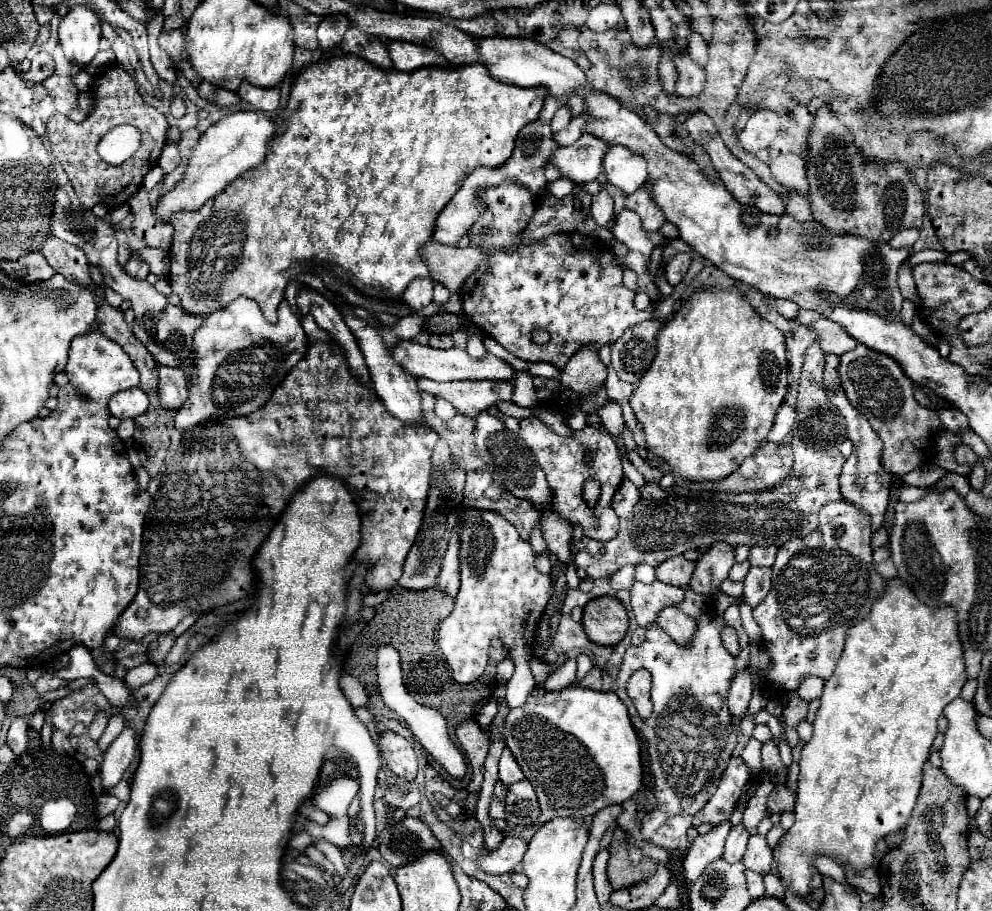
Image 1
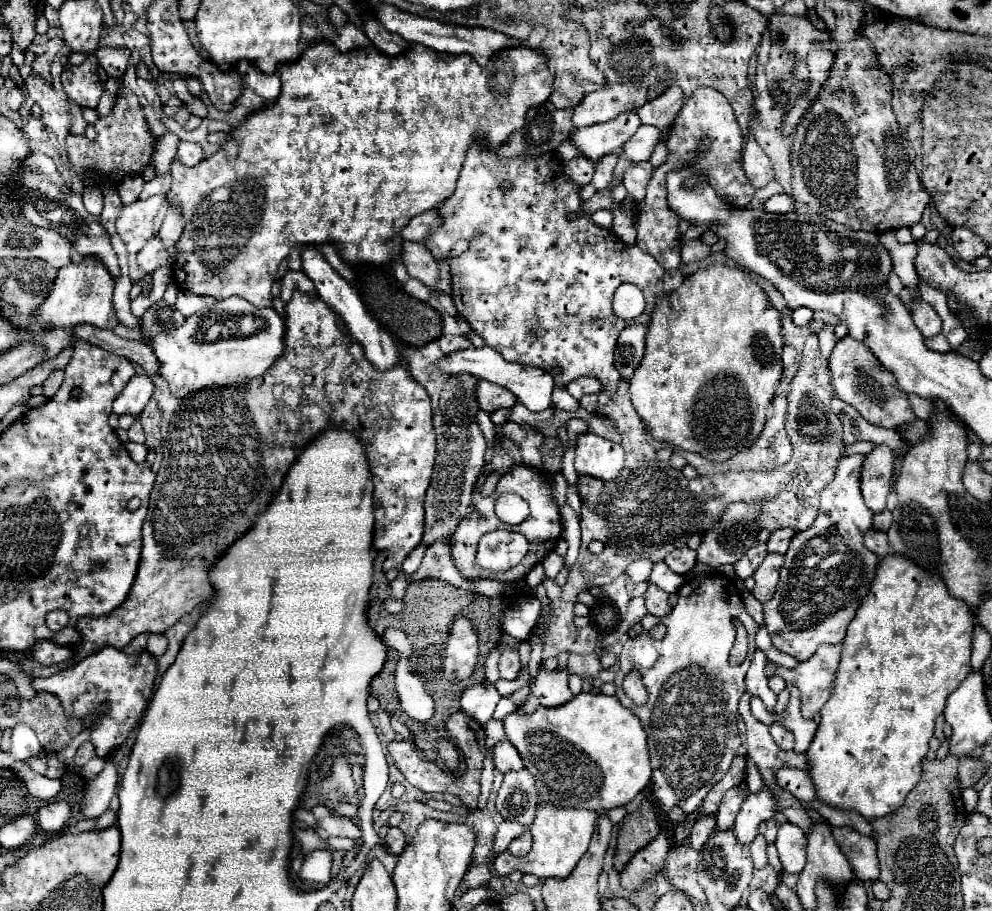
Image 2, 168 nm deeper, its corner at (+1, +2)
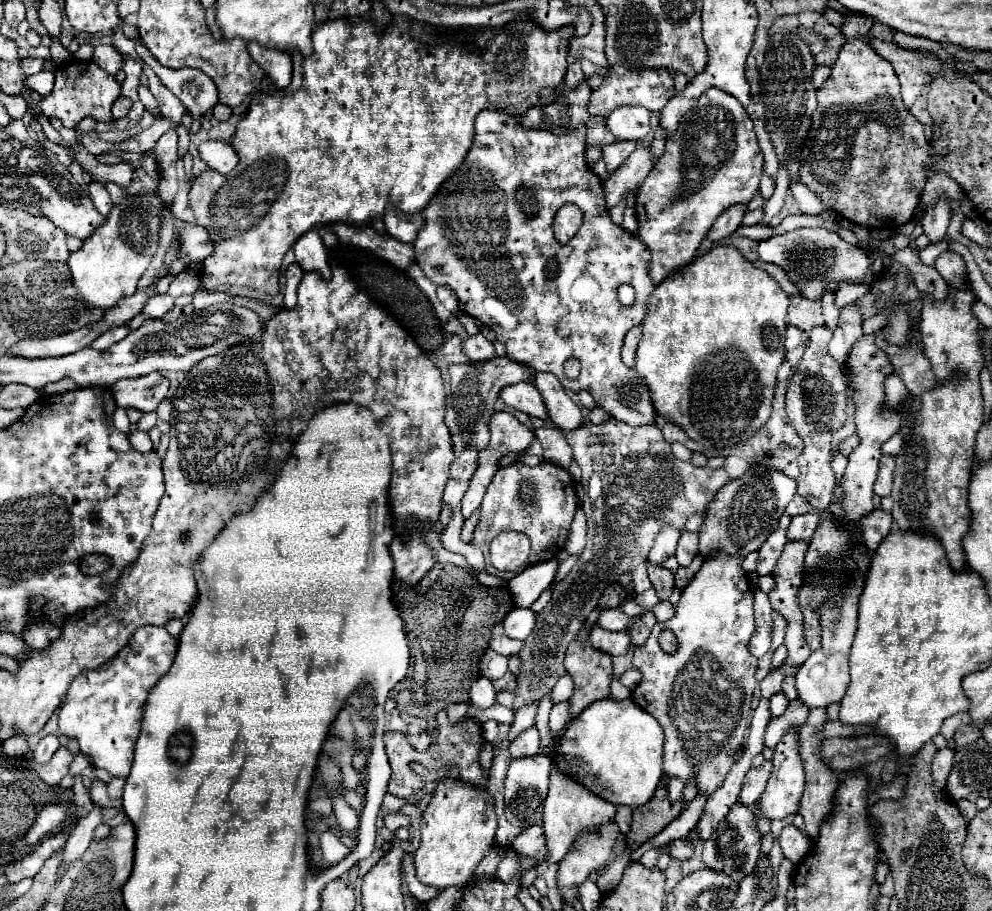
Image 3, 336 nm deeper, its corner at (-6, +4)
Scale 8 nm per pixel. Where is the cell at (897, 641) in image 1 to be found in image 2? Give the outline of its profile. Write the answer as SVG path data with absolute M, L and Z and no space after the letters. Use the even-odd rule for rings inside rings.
M890 554L890 556L886 556L886 560L878 562L876 578L870 584L870 592L860 602L860 608L858 608L854 620L848 626L848 632L846 632L846 638L844 638L842 660L840 660L840 668L838 668L838 674L836 674L836 684L834 684L830 700L820 710L822 720L820 720L818 732L816 732L812 744L810 744L808 752L806 752L808 754L808 764L810 764L810 776L814 780L816 796L820 800L824 800L826 804L834 806L834 808L840 808L840 810L858 810L868 820L886 816L886 814L894 812L896 808L900 808L904 804L906 794L920 780L920 774L922 774L920 762L922 762L922 758L928 752L928 740L934 734L934 720L944 712L946 700L954 692L954 688L972 670L970 654L972 654L974 622L976 622L976 618L970 616L970 610L966 608L966 604L962 604L962 600L950 596L946 592L946 584L942 584L942 580L938 580L938 576L930 576L930 572L922 572L922 568L918 568L918 564L914 564L912 560L906 560L906 556Z

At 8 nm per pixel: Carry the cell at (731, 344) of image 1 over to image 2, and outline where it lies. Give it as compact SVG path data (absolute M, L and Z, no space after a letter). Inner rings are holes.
M716 262L686 276L670 294L662 294L646 332L646 352L630 376L630 394L636 412L656 440L724 462L748 448L762 432L766 406L774 398L782 374L780 312L770 306L768 294L748 272Z

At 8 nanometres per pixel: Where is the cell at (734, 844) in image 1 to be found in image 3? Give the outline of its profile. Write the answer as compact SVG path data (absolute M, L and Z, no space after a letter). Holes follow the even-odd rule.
M789 732L775 746L771 776L767 780L767 786L765 786L761 798L753 806L755 820L761 820L761 818L781 820L781 818L785 818L789 814L797 814L799 812L799 802L801 802L801 796L803 796L803 782L805 782L805 772L803 772L801 758L797 754L797 732Z

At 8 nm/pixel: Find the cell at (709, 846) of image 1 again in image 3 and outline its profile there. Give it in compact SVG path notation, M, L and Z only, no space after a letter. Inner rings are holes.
M765 760L765 764L761 768L751 768L743 780L739 804L753 806L757 802L757 798L761 796L761 790L765 790L765 782L767 782L769 774L771 774L771 762L769 760Z

